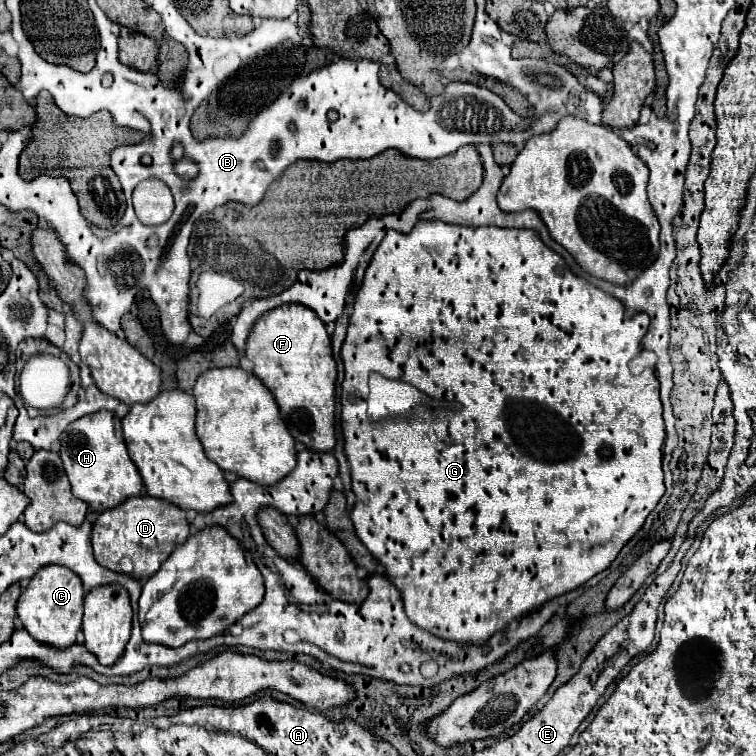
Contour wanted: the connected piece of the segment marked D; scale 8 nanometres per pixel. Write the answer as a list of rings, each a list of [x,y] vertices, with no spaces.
[[[145,495],[145,497],[131,497],[131,499],[123,501],[121,505],[103,511],[93,525],[91,545],[93,545],[95,559],[99,565],[103,565],[111,571],[135,577],[135,579],[149,579],[151,575],[155,575],[159,571],[163,559],[167,559],[177,545],[185,543],[189,539],[189,535],[191,535],[191,525],[187,521],[187,515],[183,509],[179,509],[173,503],[167,503],[163,499]]]

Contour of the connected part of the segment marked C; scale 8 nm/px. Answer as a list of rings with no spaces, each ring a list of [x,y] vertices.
[[[43,567],[43,571],[37,571],[27,589],[21,593],[17,615],[35,641],[55,649],[67,649],[75,643],[75,637],[81,629],[83,597],[83,585],[73,571],[65,571],[65,567]]]

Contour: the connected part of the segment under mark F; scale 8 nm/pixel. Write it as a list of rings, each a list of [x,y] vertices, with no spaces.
[[[287,305],[277,307],[275,311],[269,311],[255,323],[255,331],[251,331],[251,339],[247,339],[247,359],[255,363],[253,373],[267,385],[269,391],[273,391],[277,405],[281,409],[283,421],[287,423],[291,435],[307,445],[311,451],[327,451],[333,449],[337,443],[335,437],[335,381],[337,381],[337,363],[331,353],[331,341],[329,333],[323,323],[319,323],[319,317],[299,305]]]

